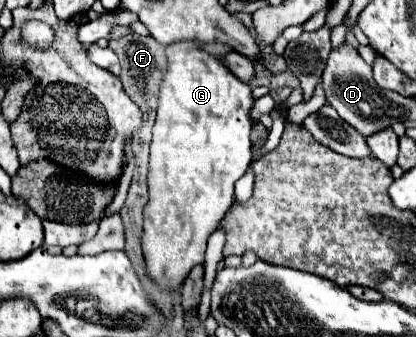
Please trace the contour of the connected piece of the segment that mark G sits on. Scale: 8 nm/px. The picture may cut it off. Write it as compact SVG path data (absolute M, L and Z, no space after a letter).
M181 41L181 43L173 43L165 47L167 53L167 71L163 75L161 87L159 87L159 107L157 107L157 119L153 125L153 141L151 141L151 159L149 159L149 203L145 207L145 223L143 223L143 255L147 261L147 273L151 275L151 279L155 279L155 283L161 289L179 289L183 279L187 277L187 273L203 263L203 255L205 255L205 247L207 247L207 239L209 235L217 229L219 221L223 219L225 211L229 209L229 205L233 203L233 185L237 179L241 179L245 175L245 171L249 169L251 163L251 107L255 103L251 87L245 85L241 79L237 79L223 63L223 57L219 55L211 55L203 49L203 43L197 41Z

